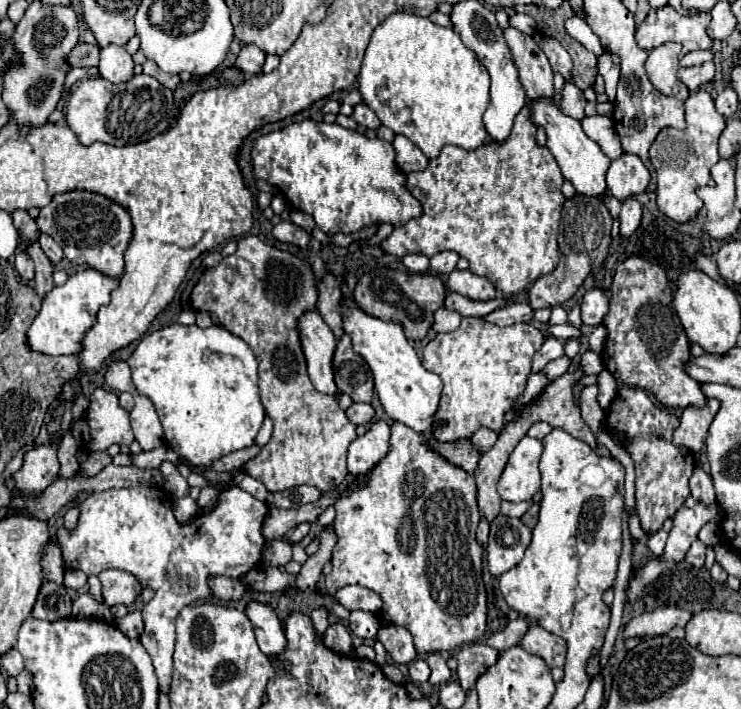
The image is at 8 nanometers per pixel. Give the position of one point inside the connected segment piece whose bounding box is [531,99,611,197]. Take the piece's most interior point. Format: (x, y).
(582, 162)

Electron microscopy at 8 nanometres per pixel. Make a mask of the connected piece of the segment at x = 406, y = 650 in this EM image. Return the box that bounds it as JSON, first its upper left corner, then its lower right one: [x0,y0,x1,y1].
[377,625,417,665]

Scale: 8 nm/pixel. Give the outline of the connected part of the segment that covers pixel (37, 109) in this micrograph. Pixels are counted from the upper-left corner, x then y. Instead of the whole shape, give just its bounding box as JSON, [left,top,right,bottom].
[3,1,79,125]

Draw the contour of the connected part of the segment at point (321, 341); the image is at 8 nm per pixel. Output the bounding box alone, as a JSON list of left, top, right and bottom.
[299,313,341,397]

